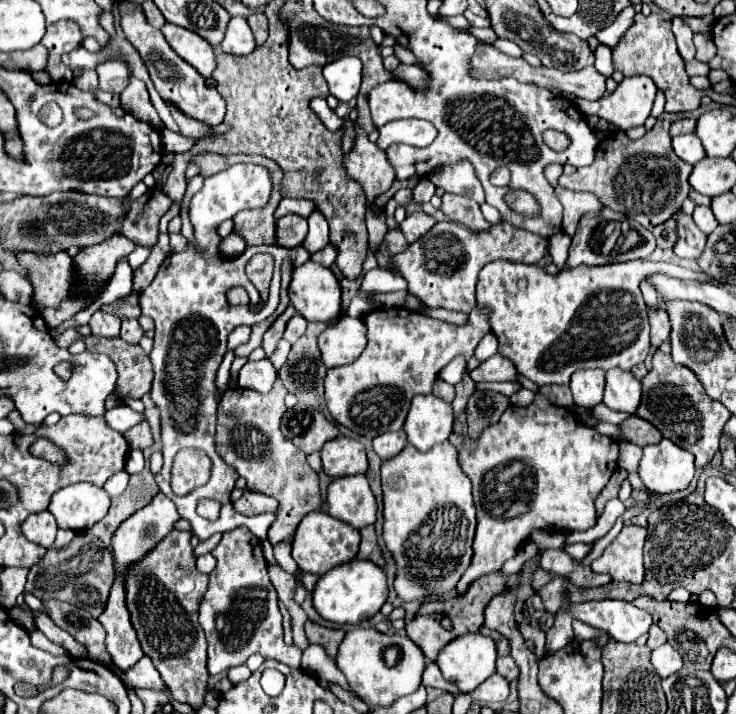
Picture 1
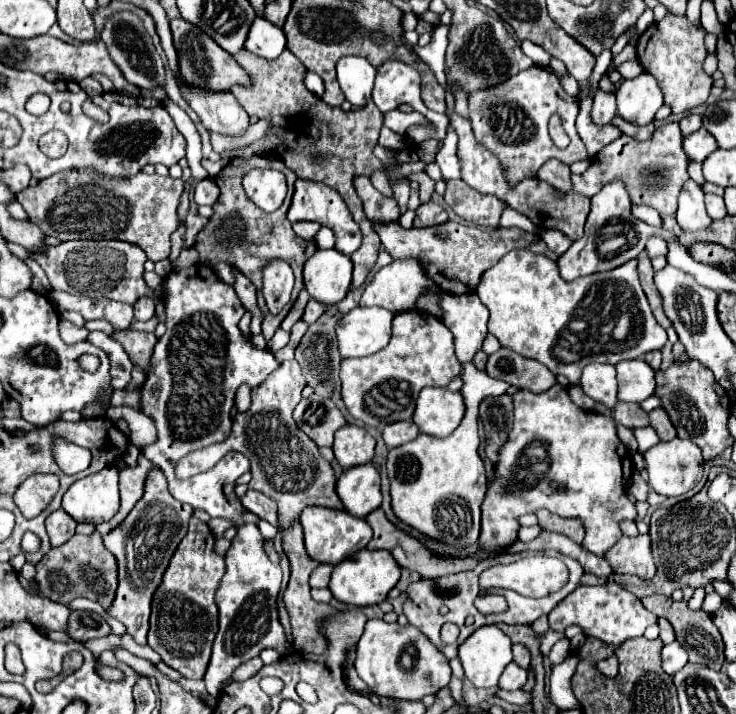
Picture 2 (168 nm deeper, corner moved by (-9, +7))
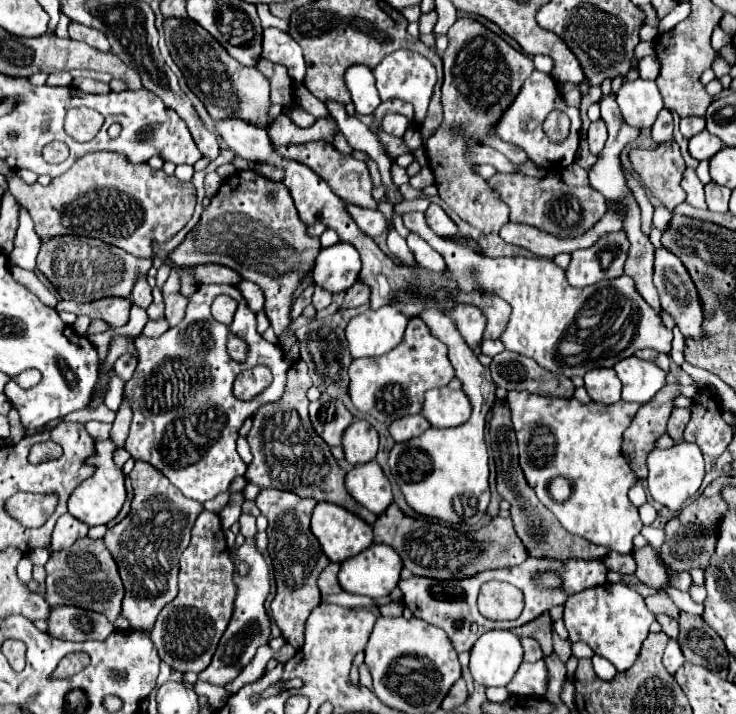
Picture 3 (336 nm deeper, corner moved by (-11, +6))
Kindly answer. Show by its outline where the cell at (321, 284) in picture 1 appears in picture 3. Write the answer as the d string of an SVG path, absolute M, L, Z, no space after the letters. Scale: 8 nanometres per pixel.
M338 243L322 249L314 265L314 283L330 293L350 289L358 281L362 269L360 255L350 243Z

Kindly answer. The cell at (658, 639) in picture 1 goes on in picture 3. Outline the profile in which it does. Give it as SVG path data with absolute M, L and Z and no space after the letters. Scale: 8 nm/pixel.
M656 615L656 621L662 625L662 631L668 633L670 639L676 639L678 637L678 621L668 617L668 615Z

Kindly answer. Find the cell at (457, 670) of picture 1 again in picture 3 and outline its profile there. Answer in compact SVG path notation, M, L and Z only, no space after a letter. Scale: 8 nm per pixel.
M510 631L484 633L470 653L470 671L484 687L502 687L512 681L522 663L522 643Z

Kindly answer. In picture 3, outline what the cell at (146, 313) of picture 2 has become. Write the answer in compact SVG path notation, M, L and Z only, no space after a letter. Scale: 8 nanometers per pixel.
M144 275L136 277L134 281L134 289L132 289L132 301L138 305L138 307L148 307L152 303L152 293L150 293L150 285L146 281Z

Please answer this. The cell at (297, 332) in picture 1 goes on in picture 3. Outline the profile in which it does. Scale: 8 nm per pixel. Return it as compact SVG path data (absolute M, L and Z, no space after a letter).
M314 285L314 299L312 299L312 305L320 311L320 309L328 307L328 305L330 305L330 301L332 301L332 293L328 293L326 289L322 289L322 287Z

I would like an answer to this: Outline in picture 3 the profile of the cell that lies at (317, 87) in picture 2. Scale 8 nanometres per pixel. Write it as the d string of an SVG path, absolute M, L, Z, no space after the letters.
M264 29L262 57L288 67L288 73L296 83L304 81L306 63L302 57L302 47L288 33L280 29Z

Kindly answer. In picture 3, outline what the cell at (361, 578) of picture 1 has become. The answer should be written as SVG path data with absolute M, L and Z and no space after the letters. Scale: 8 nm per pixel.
M370 545L340 565L340 585L348 593L366 597L390 595L398 585L402 559L390 545Z

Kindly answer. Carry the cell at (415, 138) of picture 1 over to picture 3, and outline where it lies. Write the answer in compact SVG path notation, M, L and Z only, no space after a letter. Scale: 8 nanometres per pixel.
M386 113L384 119L382 119L382 129L386 133L396 135L396 137L402 137L406 127L408 127L408 119L404 115L400 115L400 113Z

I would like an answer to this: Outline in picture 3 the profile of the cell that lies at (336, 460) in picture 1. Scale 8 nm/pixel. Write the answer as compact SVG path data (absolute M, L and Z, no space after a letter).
M354 421L342 439L346 461L352 465L368 463L376 457L378 451L378 433L368 421Z

